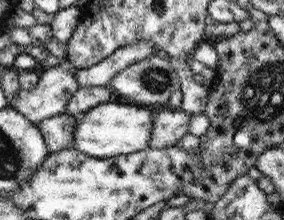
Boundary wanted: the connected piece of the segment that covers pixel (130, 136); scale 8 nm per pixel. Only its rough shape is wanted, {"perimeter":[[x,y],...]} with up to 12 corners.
{"perimeter":[[109,102],[83,113],[72,148],[112,158],[148,147],[153,111]]}

